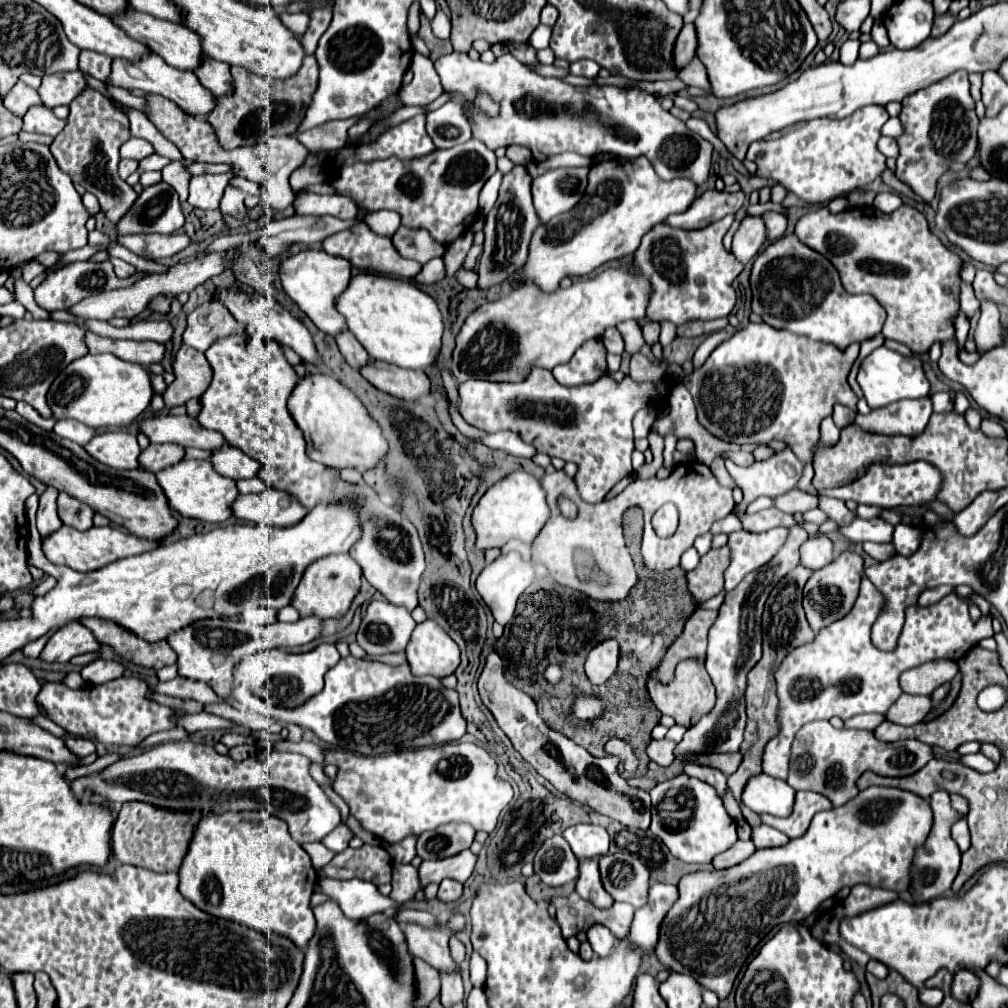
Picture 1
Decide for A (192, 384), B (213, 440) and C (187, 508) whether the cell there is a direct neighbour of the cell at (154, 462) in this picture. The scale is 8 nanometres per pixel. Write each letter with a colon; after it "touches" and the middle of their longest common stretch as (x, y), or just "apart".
A: apart
B: touches (169, 442)
C: touches (168, 466)

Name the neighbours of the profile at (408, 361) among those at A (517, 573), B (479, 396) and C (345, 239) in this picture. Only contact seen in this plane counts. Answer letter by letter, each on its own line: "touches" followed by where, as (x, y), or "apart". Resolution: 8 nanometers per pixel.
A: apart
B: apart
C: touches (388, 276)

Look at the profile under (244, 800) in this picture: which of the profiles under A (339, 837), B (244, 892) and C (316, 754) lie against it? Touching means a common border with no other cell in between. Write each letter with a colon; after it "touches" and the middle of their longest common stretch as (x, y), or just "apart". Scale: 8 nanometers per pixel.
A: touches (331, 831)
B: touches (268, 813)
C: touches (297, 753)

